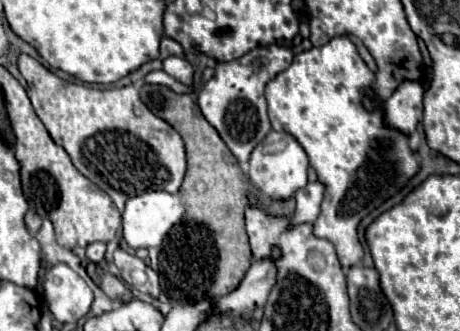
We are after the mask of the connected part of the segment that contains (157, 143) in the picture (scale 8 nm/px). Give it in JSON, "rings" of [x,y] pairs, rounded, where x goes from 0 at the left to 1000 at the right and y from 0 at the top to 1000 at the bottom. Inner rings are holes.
{"rings":[[[59,163],[41,169],[41,218],[59,242],[67,314],[115,429],[141,447],[159,502],[228,574],[259,634],[276,598],[324,574],[385,586],[402,532],[398,423],[307,308],[293,260],[220,272],[146,248]]]}

